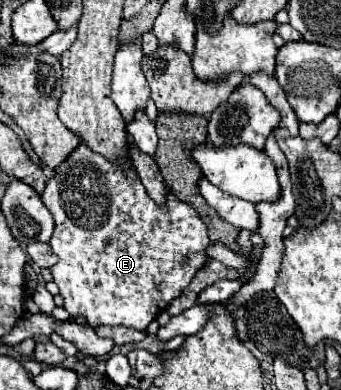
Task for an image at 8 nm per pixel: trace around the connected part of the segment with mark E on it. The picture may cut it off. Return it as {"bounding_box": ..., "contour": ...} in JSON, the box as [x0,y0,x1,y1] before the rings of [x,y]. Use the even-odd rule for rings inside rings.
{"bounding_box":[42,143,210,331],"contour":[[[80,143],[78,149],[74,151],[74,155],[70,155],[70,157],[56,169],[54,177],[46,183],[46,189],[44,189],[44,193],[42,193],[42,201],[44,201],[44,205],[50,209],[50,213],[54,215],[54,221],[56,221],[56,227],[54,227],[54,233],[52,233],[52,239],[50,239],[50,247],[52,247],[52,251],[58,255],[58,263],[56,263],[50,271],[52,271],[52,275],[54,275],[54,283],[60,287],[60,295],[64,297],[64,307],[68,309],[70,317],[84,315],[84,317],[88,319],[88,325],[90,325],[90,327],[98,327],[98,325],[124,325],[124,327],[132,327],[132,329],[138,329],[138,331],[146,331],[148,323],[154,321],[162,311],[166,310],[170,302],[181,295],[182,291],[184,291],[184,287],[186,287],[186,285],[190,283],[190,279],[194,277],[194,273],[196,273],[200,267],[204,267],[204,263],[206,263],[206,259],[208,259],[204,249],[206,249],[208,243],[210,243],[206,225],[202,223],[202,219],[198,217],[198,213],[196,213],[190,205],[178,201],[172,193],[170,193],[168,197],[170,197],[170,199],[168,199],[166,207],[160,209],[160,207],[148,197],[146,189],[142,187],[142,183],[140,183],[140,179],[138,179],[138,175],[136,175],[136,171],[134,171],[134,167],[128,165],[128,167],[122,171],[120,167],[112,165],[106,157],[102,157],[102,155],[98,155],[98,153],[94,153],[94,151],[90,151],[84,143]]]}

